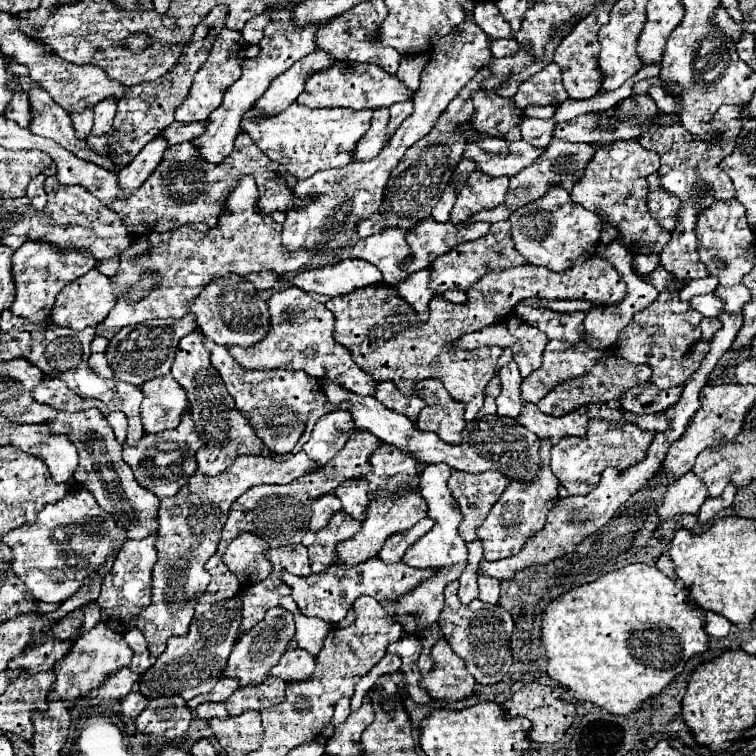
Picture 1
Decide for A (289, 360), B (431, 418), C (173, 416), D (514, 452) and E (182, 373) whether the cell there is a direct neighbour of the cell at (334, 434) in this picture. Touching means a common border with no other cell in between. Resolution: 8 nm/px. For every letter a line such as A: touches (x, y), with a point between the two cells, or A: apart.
A: apart
B: apart
C: apart
D: touches (351, 417)
E: apart

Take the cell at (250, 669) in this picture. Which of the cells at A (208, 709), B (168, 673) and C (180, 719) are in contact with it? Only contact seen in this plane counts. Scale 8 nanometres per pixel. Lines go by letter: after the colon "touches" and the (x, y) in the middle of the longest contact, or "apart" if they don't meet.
A: apart
B: touches (229, 655)
C: apart

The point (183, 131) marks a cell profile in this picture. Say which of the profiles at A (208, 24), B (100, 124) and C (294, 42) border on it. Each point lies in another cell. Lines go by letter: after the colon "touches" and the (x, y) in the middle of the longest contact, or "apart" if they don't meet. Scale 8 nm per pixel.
A: touches (166, 127)
B: apart
C: touches (206, 129)

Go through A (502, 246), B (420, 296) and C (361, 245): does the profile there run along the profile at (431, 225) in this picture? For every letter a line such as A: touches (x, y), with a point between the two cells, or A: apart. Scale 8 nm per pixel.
A: touches (460, 243)
B: touches (421, 269)
C: touches (410, 250)

